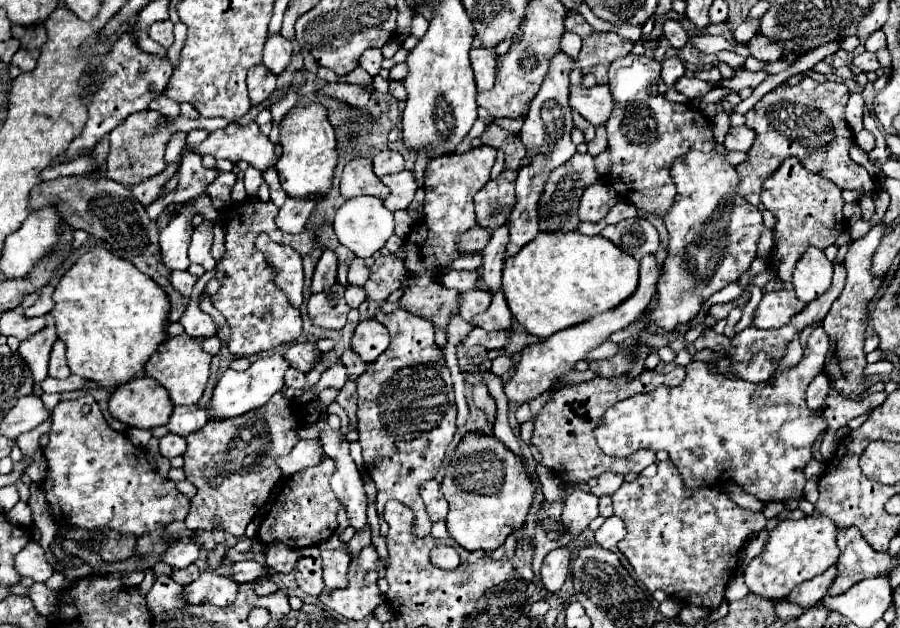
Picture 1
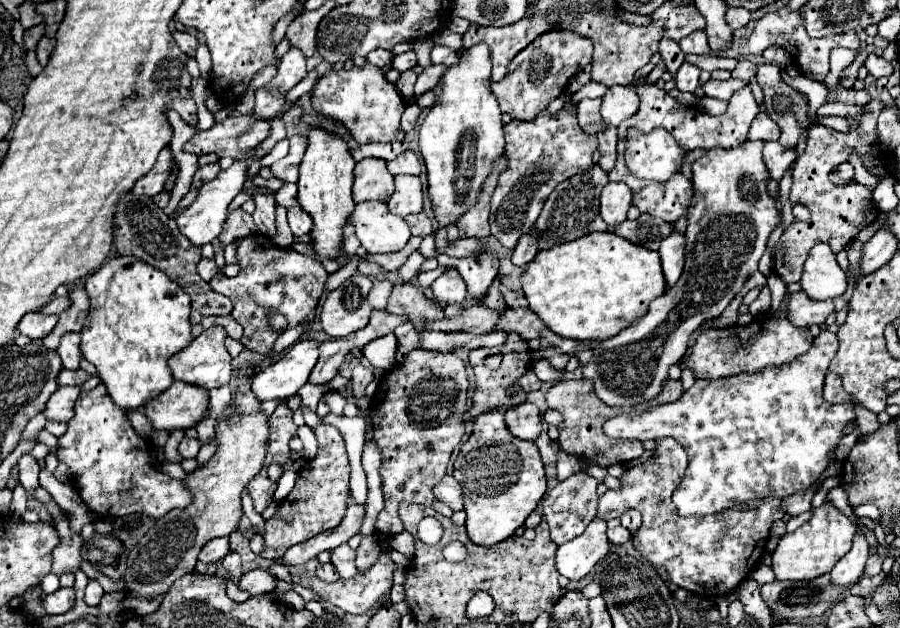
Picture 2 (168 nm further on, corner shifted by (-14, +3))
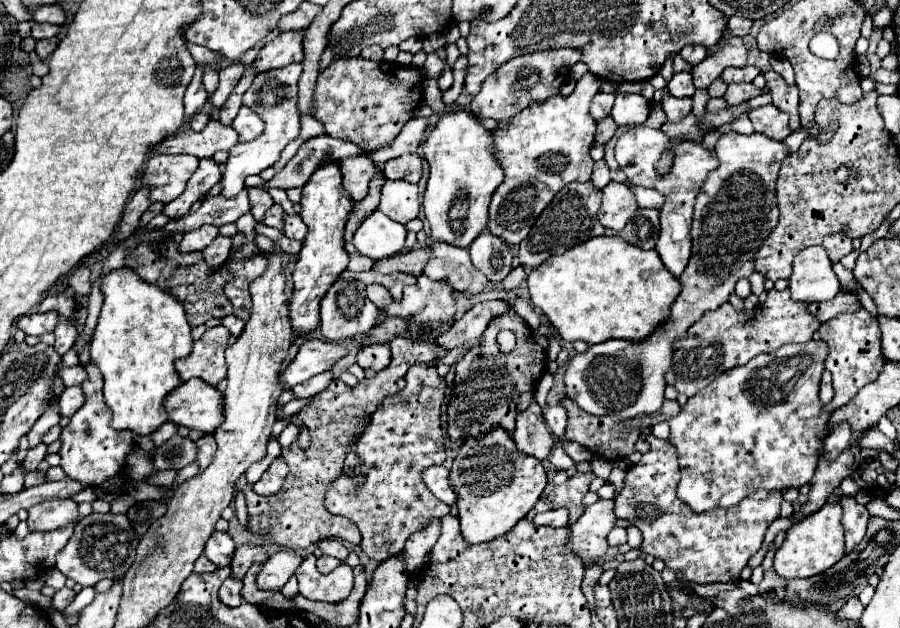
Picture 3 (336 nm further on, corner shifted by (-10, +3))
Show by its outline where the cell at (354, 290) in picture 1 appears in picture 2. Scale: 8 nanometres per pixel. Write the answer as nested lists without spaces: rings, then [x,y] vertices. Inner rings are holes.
[[[386,279],[374,281],[374,285],[372,285],[370,293],[368,293],[368,303],[370,303],[374,309],[384,309],[390,291],[392,291],[392,283],[390,283],[390,281],[386,281]]]

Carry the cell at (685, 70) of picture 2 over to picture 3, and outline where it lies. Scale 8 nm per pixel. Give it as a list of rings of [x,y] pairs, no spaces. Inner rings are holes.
[[[676,73],[670,81],[668,81],[668,91],[674,97],[692,97],[696,87],[692,83],[692,75],[690,73]]]

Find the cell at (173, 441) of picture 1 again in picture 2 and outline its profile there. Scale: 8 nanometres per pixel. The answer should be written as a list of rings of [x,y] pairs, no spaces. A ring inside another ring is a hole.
[[[184,437],[184,439],[180,441],[180,447],[178,447],[178,451],[180,451],[180,455],[182,455],[184,459],[196,457],[196,455],[198,455],[198,449],[200,449],[200,443],[198,443],[194,437]]]

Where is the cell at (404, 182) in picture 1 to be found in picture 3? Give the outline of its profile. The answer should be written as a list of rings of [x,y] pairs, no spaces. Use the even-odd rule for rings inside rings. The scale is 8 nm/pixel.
[[[386,181],[378,209],[390,219],[406,225],[408,221],[416,219],[420,211],[418,185],[410,185],[406,181]]]

